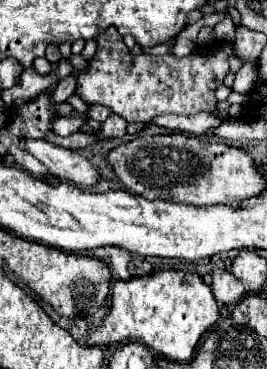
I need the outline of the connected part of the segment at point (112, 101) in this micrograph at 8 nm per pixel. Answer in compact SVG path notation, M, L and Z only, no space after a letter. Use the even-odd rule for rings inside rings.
M110 27L102 31L96 37L98 49L94 53L94 59L88 61L86 71L76 71L76 95L86 101L88 105L104 105L110 107L116 115L124 117L126 121L136 121L136 123L150 123L158 115L196 115L196 113L214 113L216 111L216 97L214 91L216 87L224 81L228 75L228 57L236 55L236 49L228 41L214 41L208 51L192 51L186 57L174 57L172 53L154 57L154 55L132 55L130 49L124 45L122 35Z

